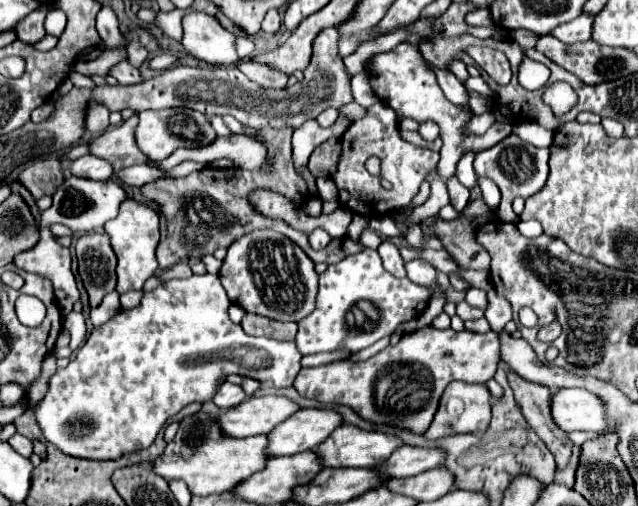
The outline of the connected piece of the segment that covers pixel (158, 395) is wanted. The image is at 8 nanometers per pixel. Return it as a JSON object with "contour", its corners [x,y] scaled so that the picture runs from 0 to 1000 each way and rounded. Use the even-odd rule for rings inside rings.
{"contour":[[[335,542],[263,553],[238,577],[229,577],[213,609],[188,613],[176,632],[147,648],[132,684],[110,708],[107,723],[82,739],[75,771],[60,798],[44,794],[44,783],[34,783],[28,798],[53,814],[69,870],[100,897],[141,909],[182,909],[207,889],[232,885],[266,822],[301,794],[317,798],[332,791],[342,763],[364,739],[420,755],[433,767],[458,763],[473,708],[464,680],[389,664],[376,640],[357,628],[361,601],[351,565]],[[119,834],[138,834],[138,846],[119,842]]]}

